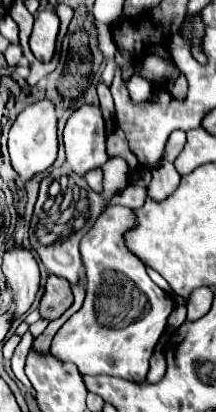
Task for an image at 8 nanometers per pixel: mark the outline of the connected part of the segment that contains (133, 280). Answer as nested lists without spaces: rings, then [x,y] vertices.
[[[109,206],[81,240],[87,270],[85,304],[59,328],[51,350],[59,360],[77,364],[83,376],[109,374],[143,382],[149,372],[149,358],[175,308],[173,298],[147,276],[145,266],[125,248],[121,234],[129,226],[133,226],[133,212],[125,206]]]

